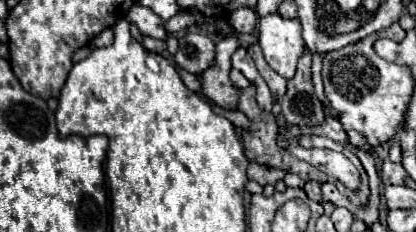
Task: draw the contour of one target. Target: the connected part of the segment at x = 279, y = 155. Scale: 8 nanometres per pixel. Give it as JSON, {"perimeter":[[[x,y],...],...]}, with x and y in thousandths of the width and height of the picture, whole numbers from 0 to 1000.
{"perimeter":[[[611,371],[577,388],[572,474],[582,474],[582,483],[601,509],[601,526],[606,526],[606,560],[601,560],[601,569],[587,569],[587,647],[591,647],[591,672],[596,672],[601,690],[615,690],[615,698],[630,707],[630,716],[659,716],[659,724],[673,724],[673,733],[683,733],[683,741],[707,741],[707,750],[716,750],[731,784],[760,776],[760,784],[774,793],[774,784],[793,784],[793,776],[798,776],[788,750],[769,741],[764,724],[755,724],[750,707],[740,707],[740,698],[731,698],[731,690],[716,690],[716,681],[702,672],[692,647],[683,647],[683,638],[673,638],[673,629],[663,621],[663,586],[668,586],[663,509],[659,509],[654,491],[639,491],[639,483],[630,483],[630,474],[620,466],[620,448],[615,448],[615,379],[611,379]]]}

